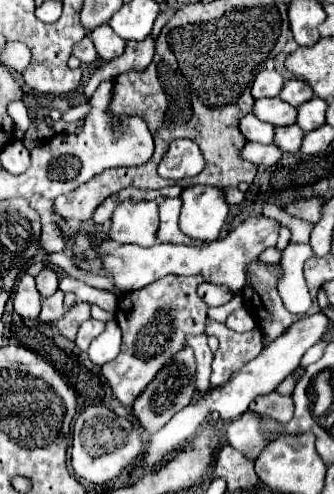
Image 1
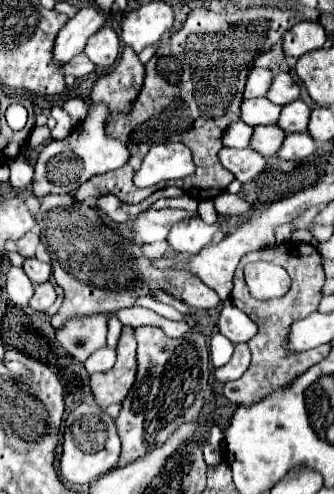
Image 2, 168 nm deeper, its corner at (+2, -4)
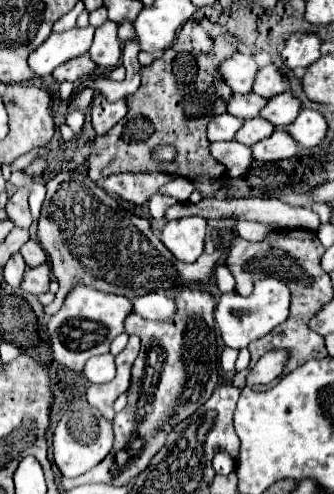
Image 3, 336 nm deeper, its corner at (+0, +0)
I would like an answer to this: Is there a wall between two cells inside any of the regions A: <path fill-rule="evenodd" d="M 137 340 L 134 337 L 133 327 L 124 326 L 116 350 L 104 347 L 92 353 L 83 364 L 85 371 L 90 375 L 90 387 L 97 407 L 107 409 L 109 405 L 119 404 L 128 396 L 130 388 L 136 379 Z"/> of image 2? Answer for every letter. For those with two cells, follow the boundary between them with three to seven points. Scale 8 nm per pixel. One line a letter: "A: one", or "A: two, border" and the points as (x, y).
A: two, border (116, 350), (115, 360), (111, 367), (104, 372), (96, 372), (90, 376)

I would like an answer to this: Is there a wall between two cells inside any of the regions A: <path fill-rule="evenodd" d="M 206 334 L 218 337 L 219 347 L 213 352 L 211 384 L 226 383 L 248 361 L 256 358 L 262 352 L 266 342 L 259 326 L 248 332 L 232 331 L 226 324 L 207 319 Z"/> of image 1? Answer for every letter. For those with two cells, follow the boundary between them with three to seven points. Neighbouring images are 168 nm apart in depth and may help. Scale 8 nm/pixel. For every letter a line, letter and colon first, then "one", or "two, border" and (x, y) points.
A: one

